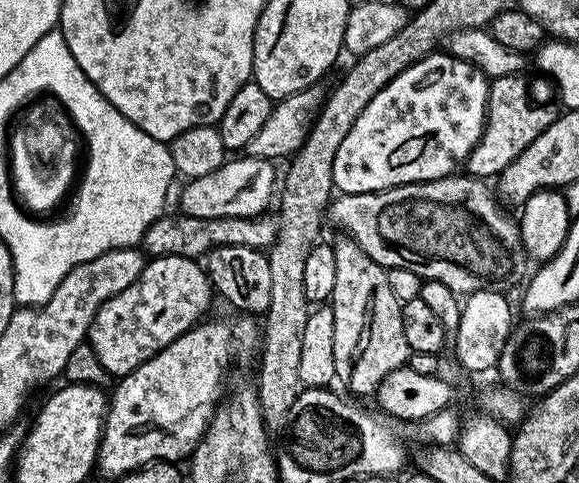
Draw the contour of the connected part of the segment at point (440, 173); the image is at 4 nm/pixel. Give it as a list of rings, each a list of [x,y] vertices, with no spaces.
[[[433,52],[425,58],[404,68],[386,87],[381,88],[376,96],[372,97],[359,118],[352,124],[351,131],[348,132],[340,144],[339,152],[335,156],[334,166],[334,189],[344,194],[363,194],[364,192],[376,192],[377,190],[391,190],[393,186],[406,186],[410,182],[434,182],[438,178],[445,178],[448,174],[453,174],[465,163],[466,157],[476,148],[476,144],[482,139],[482,130],[486,126],[486,105],[490,95],[491,79],[488,78],[480,68],[472,63],[465,62],[459,58],[453,58],[449,52]]]

